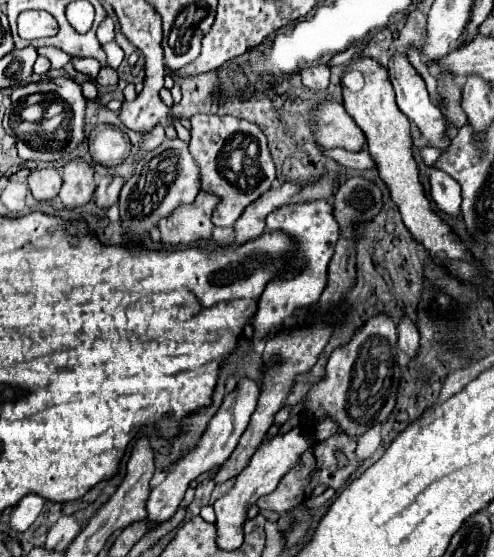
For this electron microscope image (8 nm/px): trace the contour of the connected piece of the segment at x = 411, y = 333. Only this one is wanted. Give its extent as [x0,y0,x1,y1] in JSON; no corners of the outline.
[398,318,420,356]

